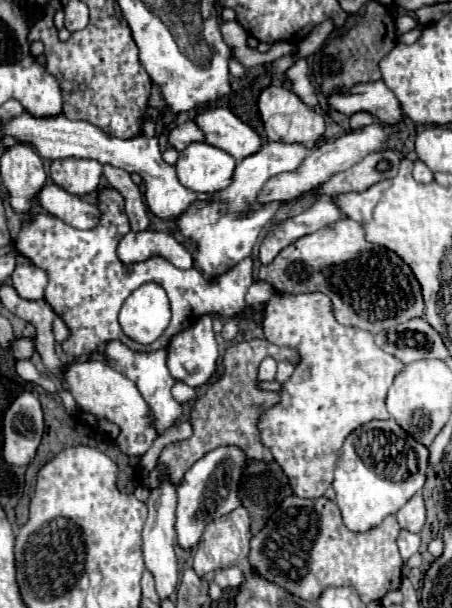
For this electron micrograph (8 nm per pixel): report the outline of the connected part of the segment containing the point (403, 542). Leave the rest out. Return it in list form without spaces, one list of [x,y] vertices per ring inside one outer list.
[[[400,531],[400,535],[398,535],[398,549],[400,549],[400,555],[402,555],[402,561],[404,561],[404,567],[402,567],[402,575],[406,577],[408,573],[410,573],[410,569],[406,567],[406,561],[418,551],[418,547],[420,547],[420,537],[416,535],[416,533],[410,533],[410,531]]]

